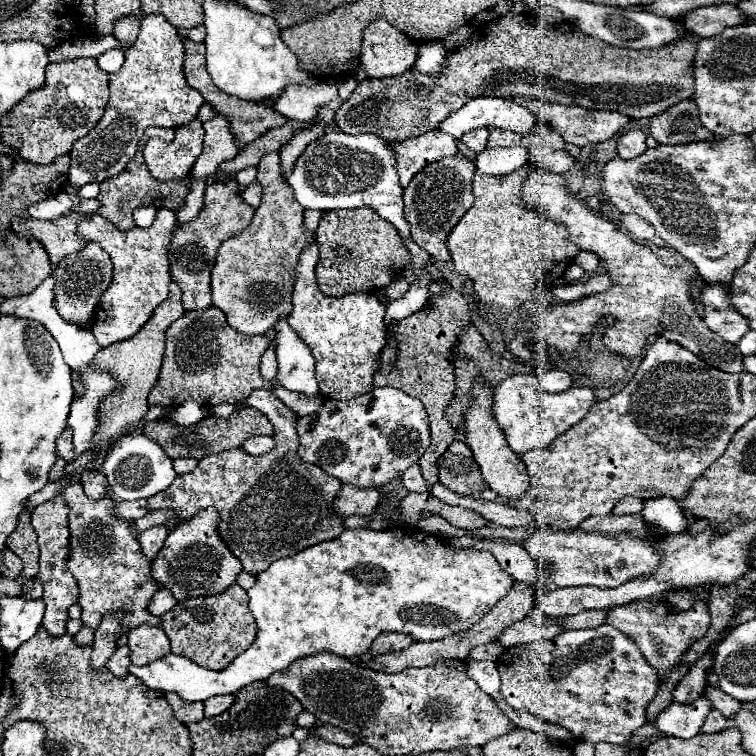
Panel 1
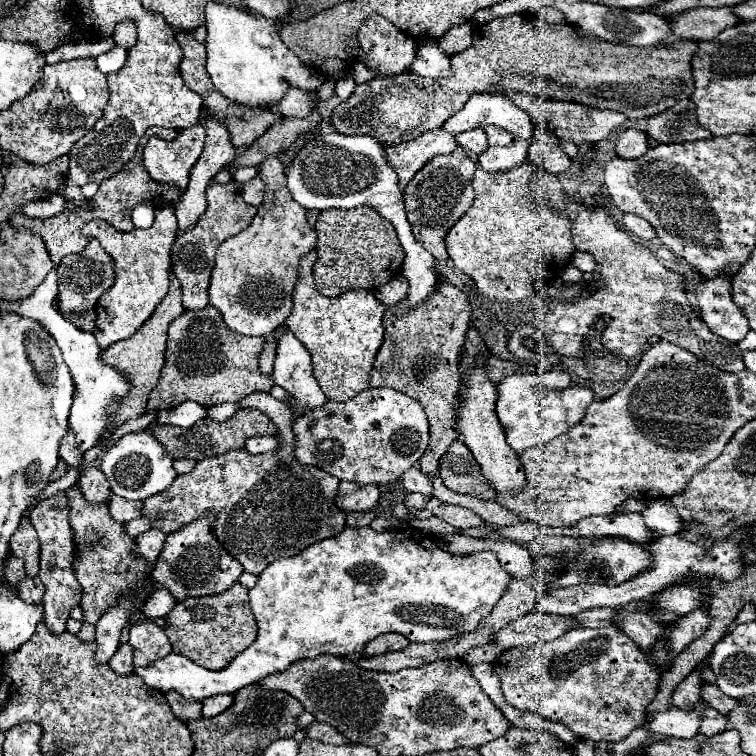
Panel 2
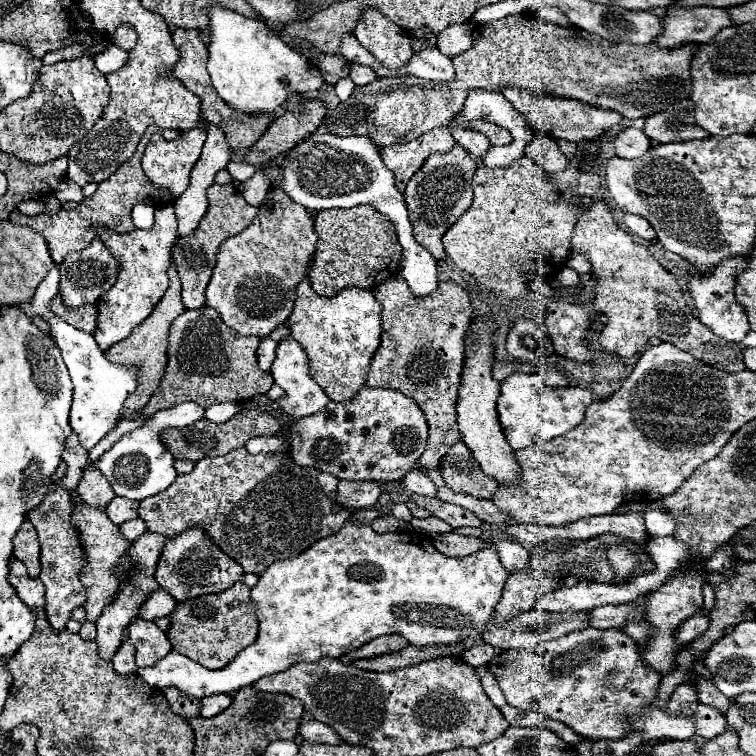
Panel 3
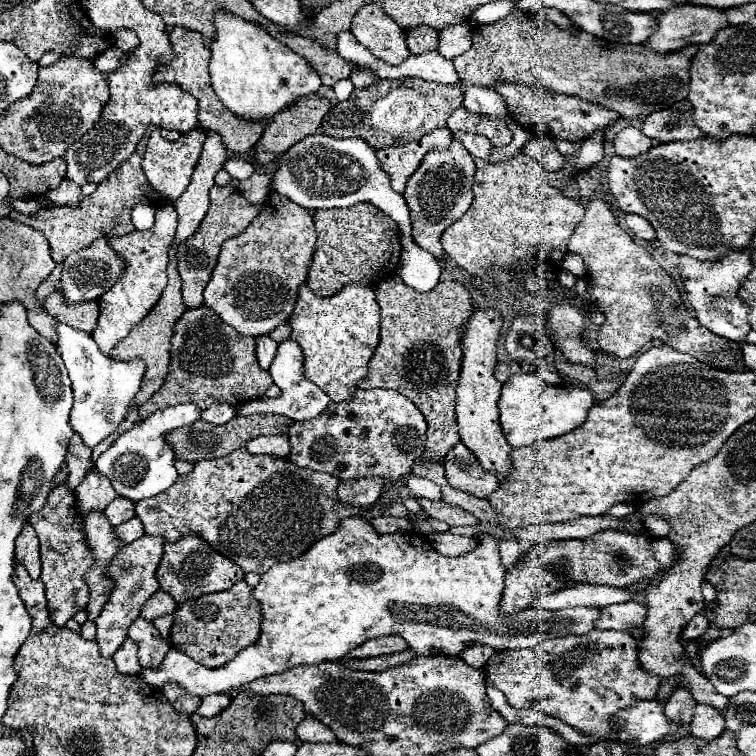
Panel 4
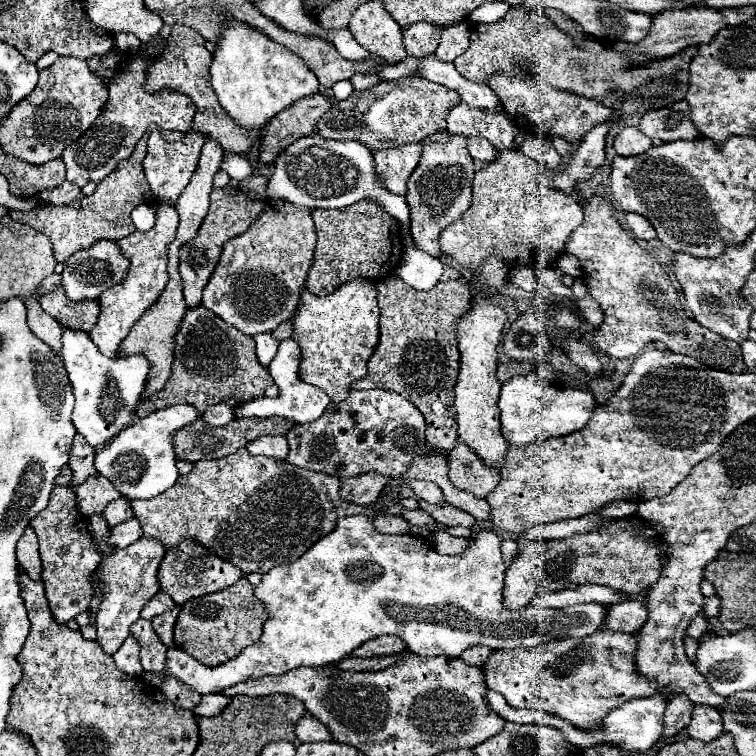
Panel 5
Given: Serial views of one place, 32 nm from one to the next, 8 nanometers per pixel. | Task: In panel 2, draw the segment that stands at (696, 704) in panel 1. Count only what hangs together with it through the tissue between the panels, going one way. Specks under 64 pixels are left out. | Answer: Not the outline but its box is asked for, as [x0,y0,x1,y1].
[644,700,708,738]

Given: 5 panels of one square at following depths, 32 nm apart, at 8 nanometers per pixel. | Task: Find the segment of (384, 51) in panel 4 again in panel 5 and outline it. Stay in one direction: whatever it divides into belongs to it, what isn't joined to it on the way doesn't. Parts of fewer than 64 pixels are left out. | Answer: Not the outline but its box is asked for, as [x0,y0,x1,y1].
[348,2,406,64]

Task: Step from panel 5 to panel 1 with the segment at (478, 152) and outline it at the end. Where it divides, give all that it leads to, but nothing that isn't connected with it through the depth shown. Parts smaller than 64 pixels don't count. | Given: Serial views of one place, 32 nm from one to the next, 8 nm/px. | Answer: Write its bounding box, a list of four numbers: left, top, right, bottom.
[462,128,488,152]

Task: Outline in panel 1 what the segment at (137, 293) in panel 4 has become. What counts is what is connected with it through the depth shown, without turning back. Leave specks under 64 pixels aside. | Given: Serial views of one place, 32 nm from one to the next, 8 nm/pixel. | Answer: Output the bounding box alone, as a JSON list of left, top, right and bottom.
[78,208,176,348]

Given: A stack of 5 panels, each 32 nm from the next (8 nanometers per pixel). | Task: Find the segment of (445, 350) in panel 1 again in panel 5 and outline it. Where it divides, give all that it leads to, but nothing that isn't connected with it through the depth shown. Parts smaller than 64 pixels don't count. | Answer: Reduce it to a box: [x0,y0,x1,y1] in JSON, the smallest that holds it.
[352,276,472,454]

